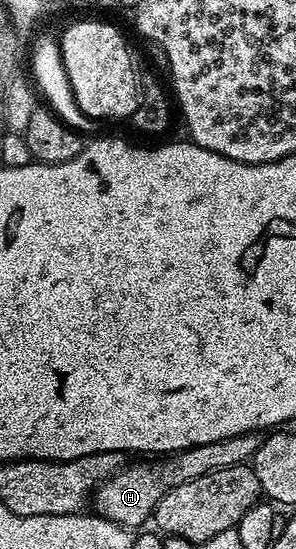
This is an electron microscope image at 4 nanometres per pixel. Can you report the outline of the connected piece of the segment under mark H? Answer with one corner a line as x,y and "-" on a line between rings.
250,431
241,433
237,437
209,441
209,445
190,447
188,451
172,454
162,460
163,467
155,468
151,463
135,463
132,467
124,466
95,488
93,492
94,510
104,519
120,523
123,527
142,528
144,526
142,523
146,519
148,522
154,516
155,507
169,489
173,489
185,481
193,481
193,477
201,477
210,471
250,464
255,458
260,442
260,436
256,432

